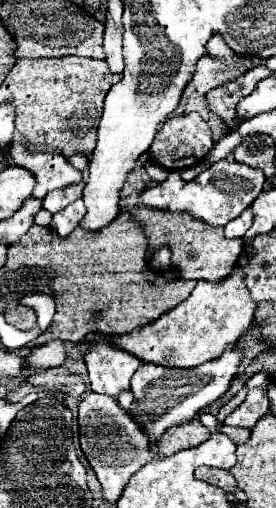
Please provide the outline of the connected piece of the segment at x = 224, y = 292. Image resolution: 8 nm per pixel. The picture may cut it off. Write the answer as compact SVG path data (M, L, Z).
M235 266L233 274L225 278L225 282L221 284L199 280L191 296L183 300L181 304L177 304L175 308L161 314L157 322L153 320L127 334L115 334L115 336L99 334L99 336L111 346L117 346L129 354L135 354L141 362L193 368L203 362L215 360L225 352L227 346L235 344L251 326L257 304L249 298L243 278L245 274L241 274L241 268Z

